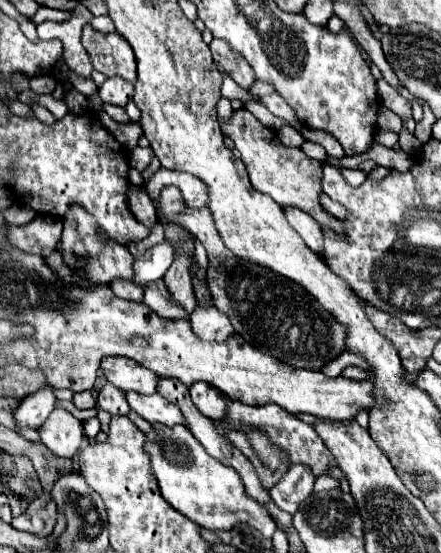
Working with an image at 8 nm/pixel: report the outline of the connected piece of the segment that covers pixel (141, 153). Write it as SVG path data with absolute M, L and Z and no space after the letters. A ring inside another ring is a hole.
M133 148L131 150L131 154L129 154L129 164L133 166L133 168L137 168L139 172L143 172L149 164L151 164L151 160L153 160L153 150L151 148Z

